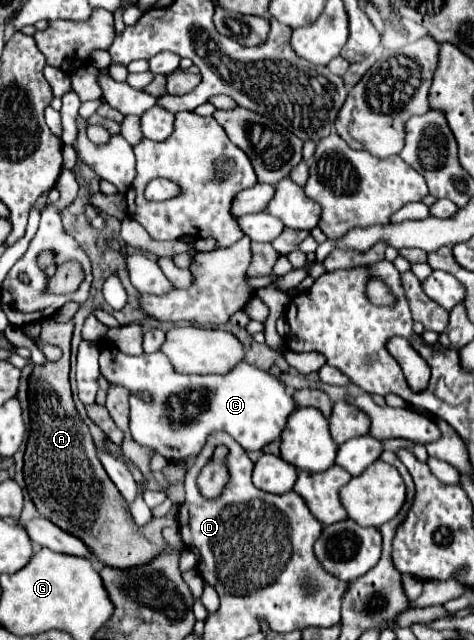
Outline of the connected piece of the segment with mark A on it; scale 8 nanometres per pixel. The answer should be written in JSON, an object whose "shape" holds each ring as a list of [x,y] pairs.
{"shape":[[[43,321],[41,325],[41,339],[47,343],[57,345],[63,351],[61,361],[57,363],[45,363],[43,367],[35,367],[33,375],[29,379],[29,417],[31,417],[31,435],[27,441],[27,451],[25,451],[25,485],[29,491],[31,501],[35,503],[37,511],[47,517],[51,523],[59,525],[65,533],[81,539],[93,557],[97,557],[103,565],[115,567],[115,569],[131,569],[137,565],[147,565],[161,553],[171,553],[173,549],[167,545],[163,539],[161,531],[167,525],[175,525],[177,509],[173,507],[169,515],[163,519],[151,519],[147,525],[137,527],[133,523],[133,517],[129,513],[127,501],[117,493],[115,485],[109,481],[109,475],[105,473],[101,461],[97,459],[95,443],[91,439],[91,433],[87,425],[79,419],[79,413],[75,409],[73,397],[71,397],[71,387],[69,387],[69,343],[71,343],[71,331],[73,331],[73,321],[67,323],[57,323],[57,321]]]}

